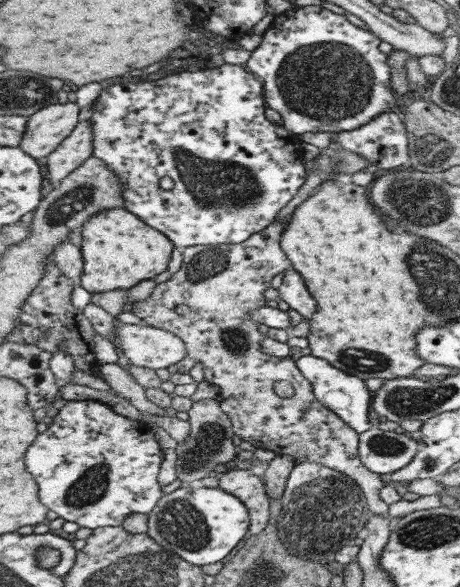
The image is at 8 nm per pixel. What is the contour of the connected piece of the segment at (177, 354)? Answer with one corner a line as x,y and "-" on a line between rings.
94,303
89,304
84,312
86,318
92,321
92,326
97,330
97,333
107,339
116,338
116,342
123,354
131,364
136,366
144,366
144,368
152,370
167,369
172,365
177,365
189,352
184,340
169,330
150,327
148,324
141,324
140,322
137,324
124,324
116,319
112,313

